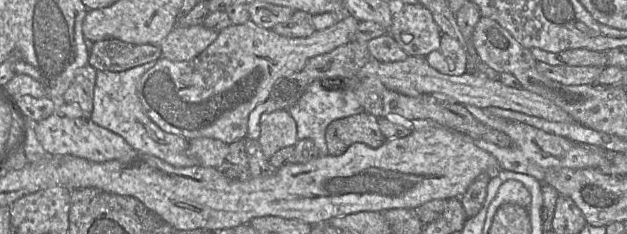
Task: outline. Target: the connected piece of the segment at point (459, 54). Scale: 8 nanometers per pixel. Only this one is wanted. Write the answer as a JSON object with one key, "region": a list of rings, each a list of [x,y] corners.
{"region":[[[441,34],[440,47],[426,56],[428,64],[445,75],[460,76],[467,72],[464,47],[447,34]]]}

